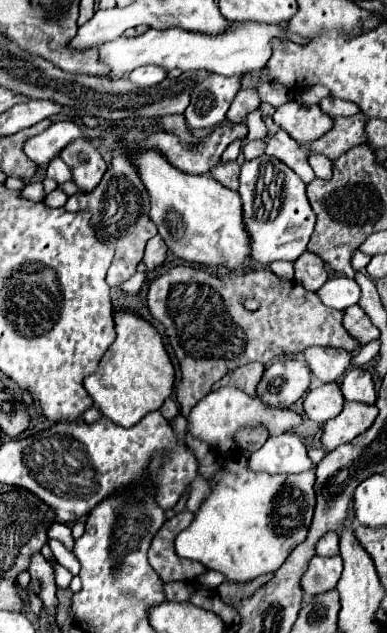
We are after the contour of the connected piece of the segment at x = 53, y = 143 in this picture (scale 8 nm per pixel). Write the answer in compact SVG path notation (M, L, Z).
M71 121L53 123L41 135L29 137L23 145L23 151L35 165L47 165L51 159L55 159L59 155L59 151L69 141L73 141L73 137L83 137L81 125L71 123Z

